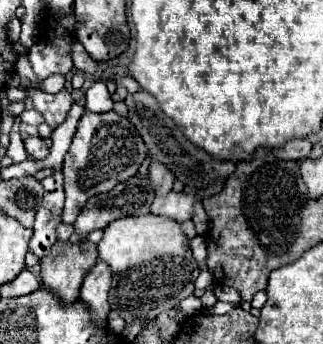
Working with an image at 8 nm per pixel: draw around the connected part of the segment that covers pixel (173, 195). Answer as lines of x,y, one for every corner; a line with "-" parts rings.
169,192
165,196
157,196
155,202
151,204
151,214
157,216
171,216
177,222
191,220
195,212
195,194
185,194
185,192

